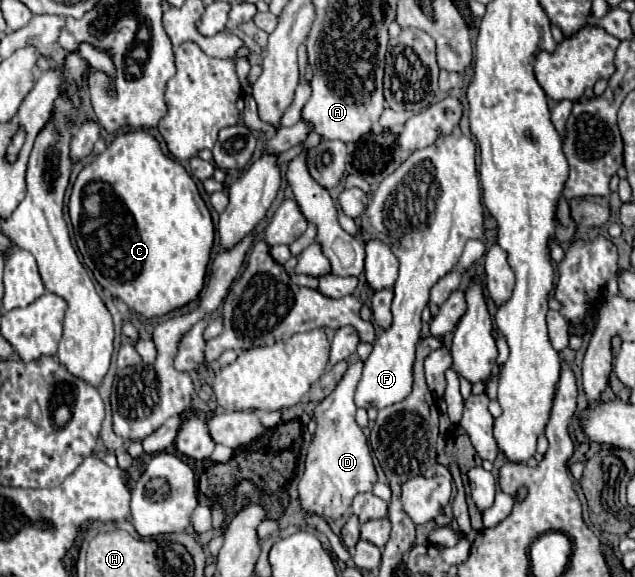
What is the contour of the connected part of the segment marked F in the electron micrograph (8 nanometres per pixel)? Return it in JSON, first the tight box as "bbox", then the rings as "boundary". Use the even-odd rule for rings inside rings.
{"bbox":[354,130,484,410],"boundary":[[[460,130],[440,136],[434,144],[422,150],[414,150],[388,178],[382,180],[382,184],[374,192],[366,212],[362,214],[360,236],[364,242],[368,242],[368,238],[380,238],[382,242],[388,242],[400,260],[400,274],[394,284],[394,302],[392,302],[394,322],[386,332],[382,332],[376,338],[374,350],[364,362],[364,372],[358,382],[356,400],[354,400],[358,408],[372,406],[380,410],[390,404],[402,402],[412,392],[414,350],[420,340],[420,328],[422,328],[420,312],[428,304],[430,288],[458,264],[464,244],[472,238],[484,240],[482,214],[484,214],[484,208],[482,208],[482,198],[480,198],[480,182],[476,174],[476,146]]]}

